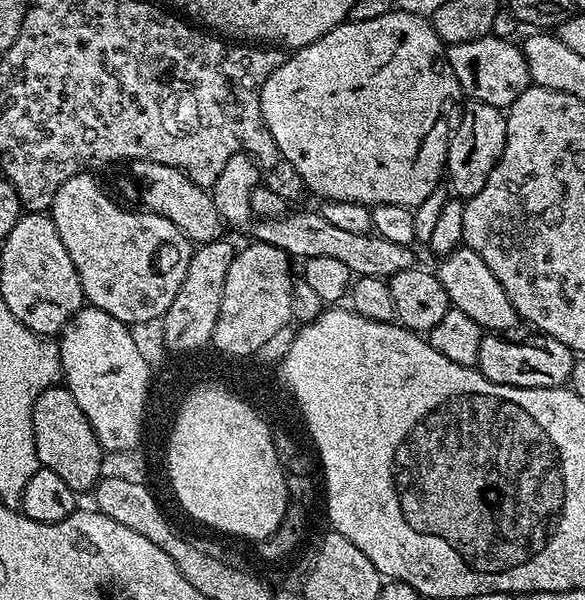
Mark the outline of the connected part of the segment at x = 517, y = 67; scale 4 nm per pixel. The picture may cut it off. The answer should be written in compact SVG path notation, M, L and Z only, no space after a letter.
M483 35L481 39L453 43L447 48L448 64L458 77L461 92L469 100L506 109L530 86L528 66L523 50L512 39Z

